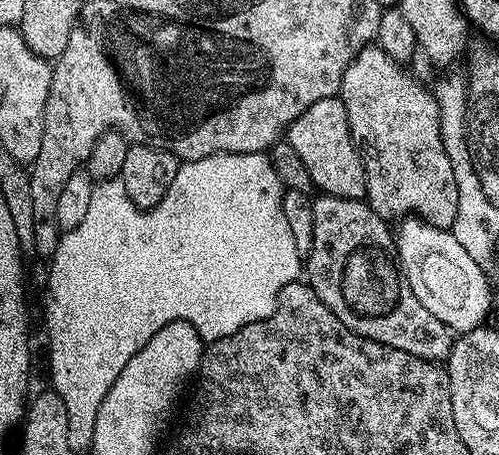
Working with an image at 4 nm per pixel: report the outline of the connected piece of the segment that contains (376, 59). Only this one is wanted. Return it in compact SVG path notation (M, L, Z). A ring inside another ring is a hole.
M370 46L363 49L357 57L350 62L347 70L343 74L341 91L339 99L347 110L347 122L353 135L353 140L357 144L357 149L361 152L361 161L365 167L365 196L367 202L386 222L392 221L392 216L396 218L420 218L425 223L435 226L436 228L452 229L455 222L455 214L459 214L459 186L455 186L455 170L451 170L451 158L447 158L447 150L443 150L443 138L439 134L439 106L436 95L429 92L408 72L406 65L402 61L391 58L379 46Z

